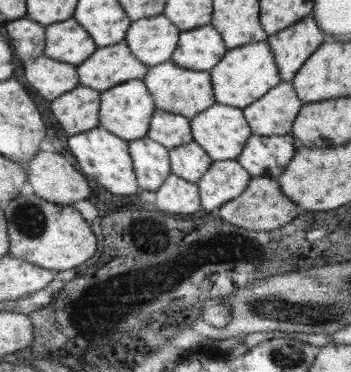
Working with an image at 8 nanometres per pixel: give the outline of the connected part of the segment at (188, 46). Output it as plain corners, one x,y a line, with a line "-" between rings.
210,23
199,29
183,31
173,62
196,71
214,71
229,51
224,35

